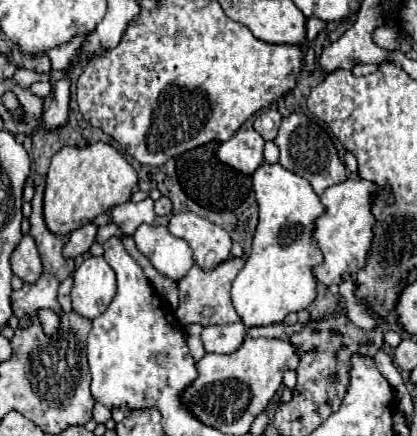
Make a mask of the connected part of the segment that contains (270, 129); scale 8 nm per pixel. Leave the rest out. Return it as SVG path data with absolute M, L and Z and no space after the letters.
M269 108L269 110L259 112L259 114L255 116L253 128L255 128L265 140L275 140L277 130L279 130L279 124L281 124L281 114L279 114L275 108Z

